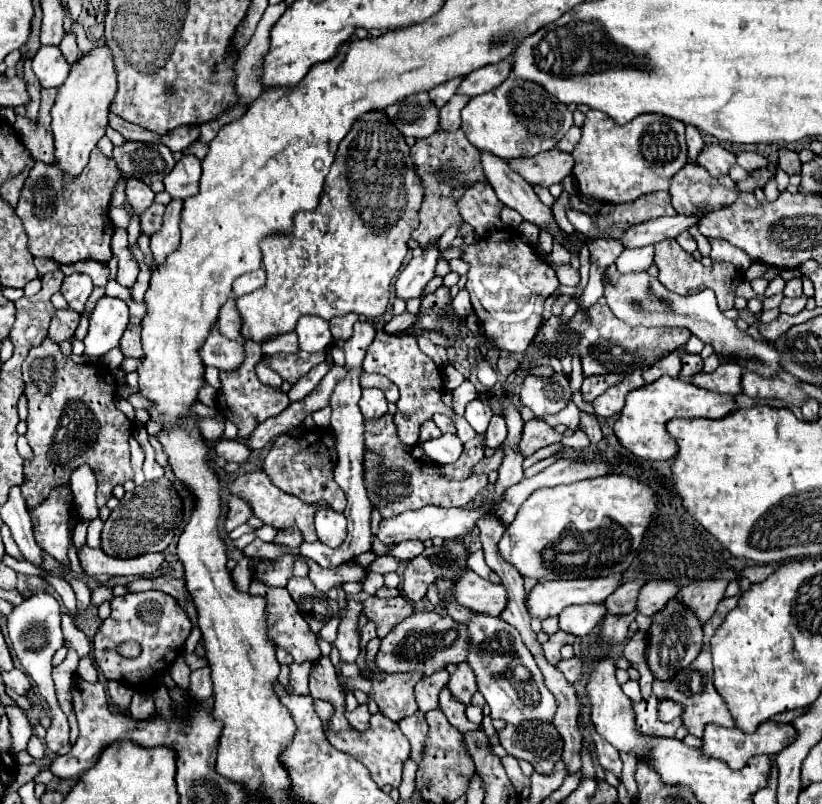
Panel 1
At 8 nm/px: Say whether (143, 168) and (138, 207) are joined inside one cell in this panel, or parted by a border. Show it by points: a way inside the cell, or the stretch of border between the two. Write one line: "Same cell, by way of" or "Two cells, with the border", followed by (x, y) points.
Two cells, with the border (126, 179), (136, 178), (143, 181), (155, 194)

